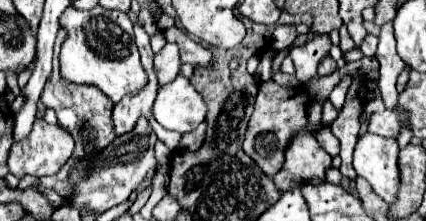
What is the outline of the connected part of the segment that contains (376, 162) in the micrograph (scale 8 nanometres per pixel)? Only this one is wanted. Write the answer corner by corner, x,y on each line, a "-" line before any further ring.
373,134
359,136
353,154
353,168
371,184
375,194
379,194
387,204
393,204
393,200
397,200
399,188
397,162
399,162
397,140

